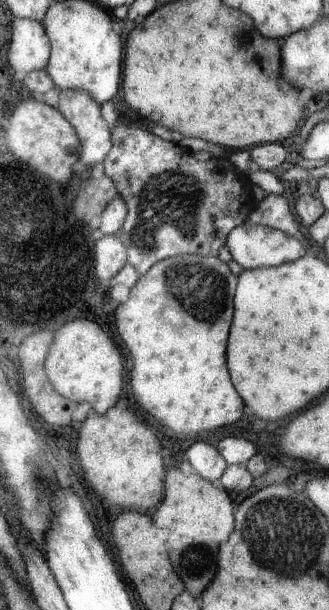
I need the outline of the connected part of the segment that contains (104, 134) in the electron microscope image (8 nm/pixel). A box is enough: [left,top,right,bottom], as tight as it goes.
[55,89,113,169]

